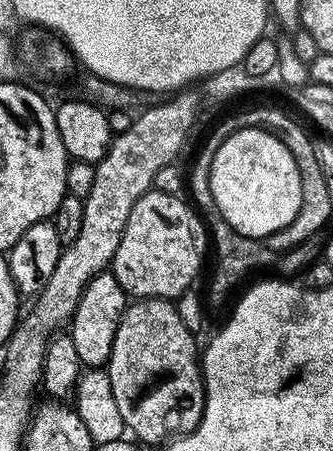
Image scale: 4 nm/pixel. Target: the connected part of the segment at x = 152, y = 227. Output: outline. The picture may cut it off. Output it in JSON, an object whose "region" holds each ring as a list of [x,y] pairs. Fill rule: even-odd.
{"region":[[[152,191],[137,199],[133,211],[129,211],[129,223],[125,223],[117,255],[109,266],[128,298],[178,299],[194,286],[191,284],[199,273],[199,256],[203,253],[199,242],[203,233],[195,229],[195,217],[183,200],[182,196]]]}

